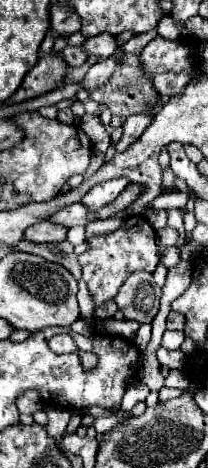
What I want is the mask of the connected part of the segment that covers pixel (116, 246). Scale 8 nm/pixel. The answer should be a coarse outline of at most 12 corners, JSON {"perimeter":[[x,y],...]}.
{"perimeter":[[141,215],[79,255],[95,305],[129,273],[155,271],[157,235]]}

